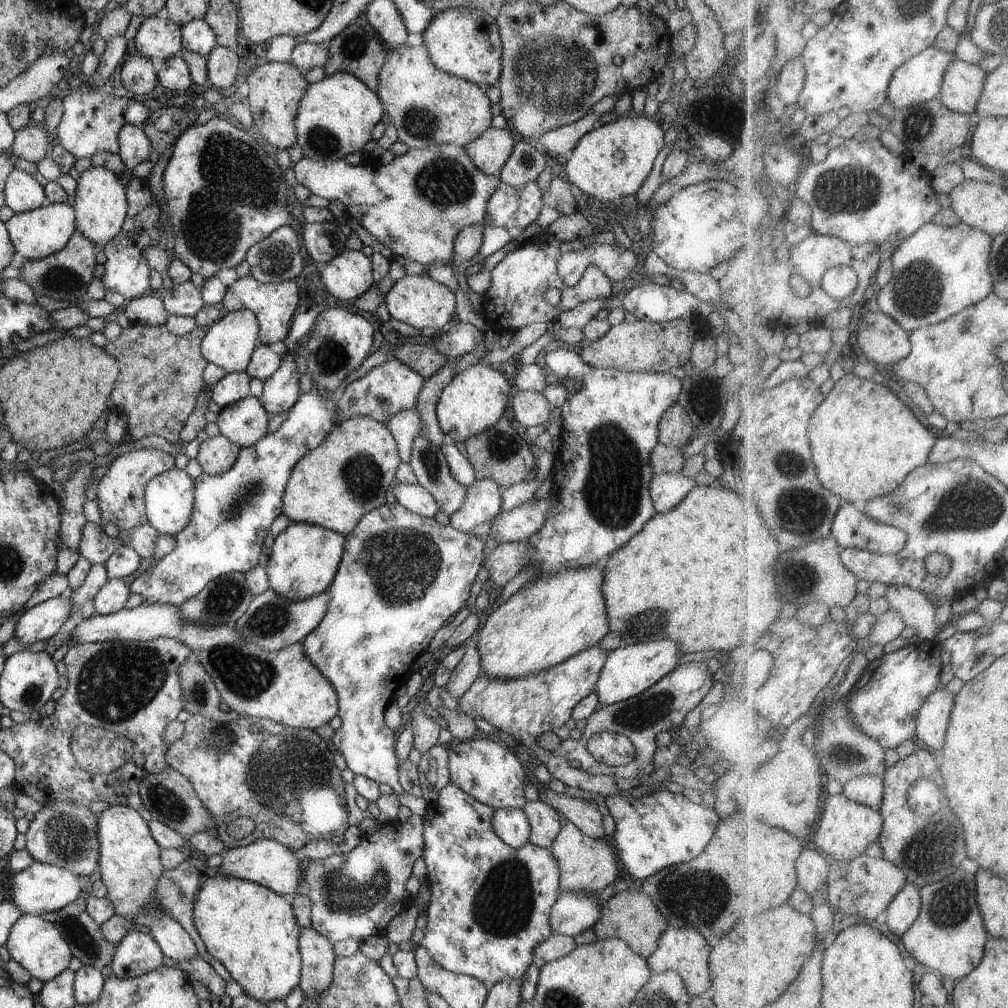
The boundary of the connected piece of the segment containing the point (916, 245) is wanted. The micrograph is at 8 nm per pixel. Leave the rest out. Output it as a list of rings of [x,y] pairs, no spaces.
[[[962,222],[960,226],[946,228],[935,223],[926,224],[902,248],[896,248],[893,254],[894,277],[879,295],[881,311],[899,321],[908,331],[930,328],[952,319],[966,308],[979,304],[995,292],[996,284],[991,274],[991,251],[995,238],[988,232]]]

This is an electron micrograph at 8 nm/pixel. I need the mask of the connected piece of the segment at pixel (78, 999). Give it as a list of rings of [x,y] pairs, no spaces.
[[[83,965],[74,974],[73,990],[75,1002],[83,1007],[91,1005],[92,1002],[100,997],[105,980],[98,968]]]

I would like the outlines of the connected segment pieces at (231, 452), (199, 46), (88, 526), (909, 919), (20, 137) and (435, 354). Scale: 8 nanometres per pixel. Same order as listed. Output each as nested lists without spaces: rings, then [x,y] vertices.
[[[220,434],[212,438],[207,437],[200,443],[200,450],[195,459],[202,467],[203,473],[218,475],[232,468],[240,450],[236,444]]]
[[[203,19],[192,20],[181,27],[181,44],[188,52],[206,58],[218,46],[212,28]]]
[[[86,522],[82,528],[82,539],[77,551],[91,565],[105,564],[121,546],[122,542],[107,536],[101,525]]]
[[[909,883],[898,896],[890,909],[889,929],[898,937],[903,938],[922,915],[922,890],[914,883]]]
[[[31,126],[15,132],[15,140],[11,147],[15,157],[28,162],[38,163],[50,155],[52,139],[48,138],[46,129]]]
[[[403,344],[394,351],[394,359],[416,370],[424,379],[434,376],[449,360],[434,347],[420,344]]]

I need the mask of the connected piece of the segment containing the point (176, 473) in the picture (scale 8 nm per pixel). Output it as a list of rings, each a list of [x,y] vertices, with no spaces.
[[[176,467],[159,476],[154,476],[146,484],[144,506],[146,506],[145,520],[158,534],[177,534],[188,524],[188,520],[192,516],[192,508],[194,508],[194,480],[188,476],[185,470],[178,470]]]

